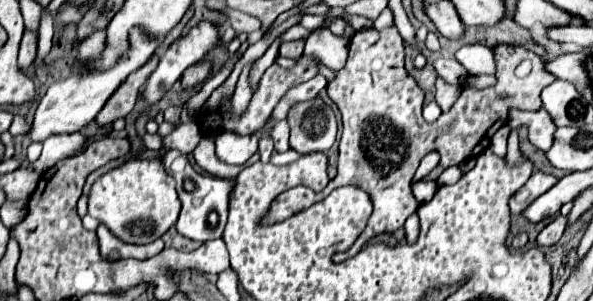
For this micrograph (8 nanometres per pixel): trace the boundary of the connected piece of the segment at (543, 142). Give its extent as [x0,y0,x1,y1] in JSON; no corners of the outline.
[509,109,555,151]

